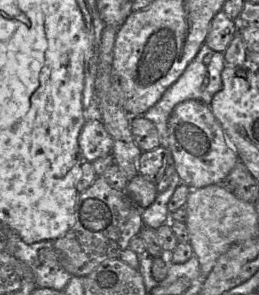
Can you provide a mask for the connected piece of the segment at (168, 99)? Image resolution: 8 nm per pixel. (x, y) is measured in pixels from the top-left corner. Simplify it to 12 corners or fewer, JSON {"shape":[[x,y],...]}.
{"shape":[[204,43],[182,75],[142,115],[170,150],[168,120],[186,100],[210,105],[224,54]]}

